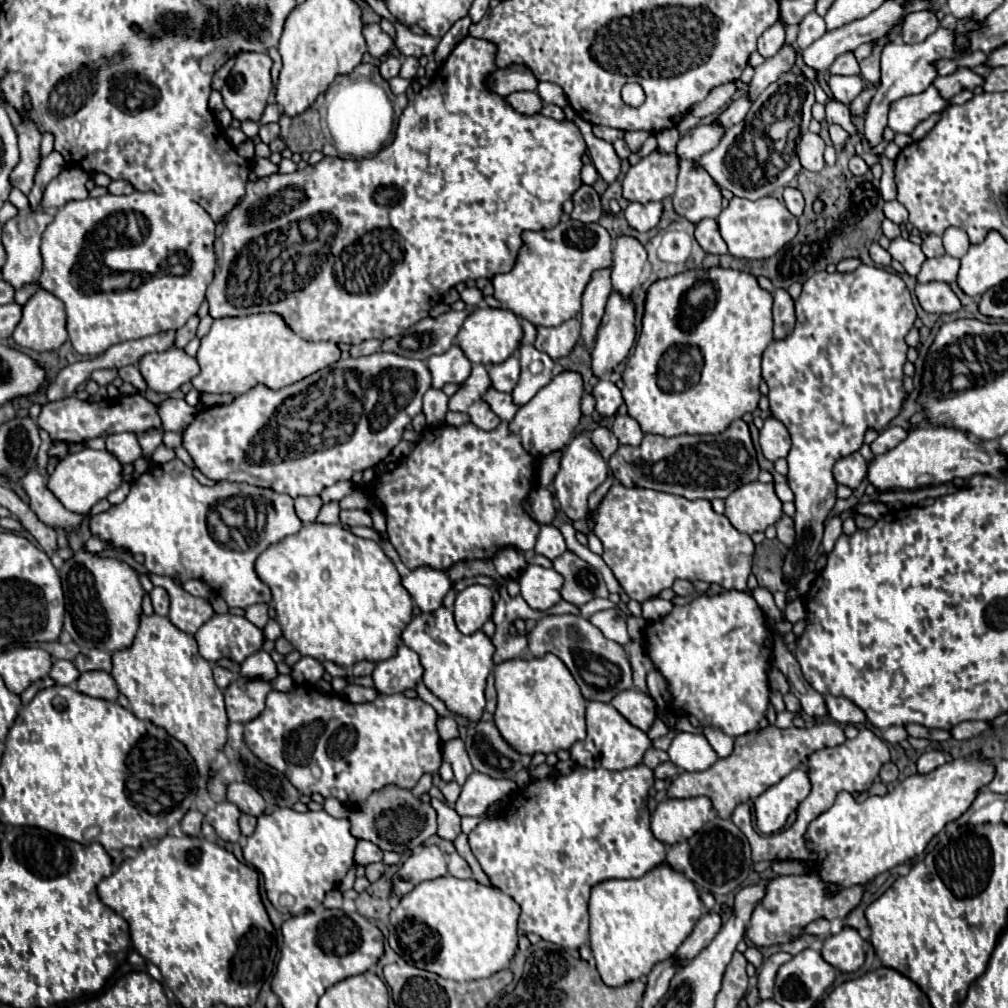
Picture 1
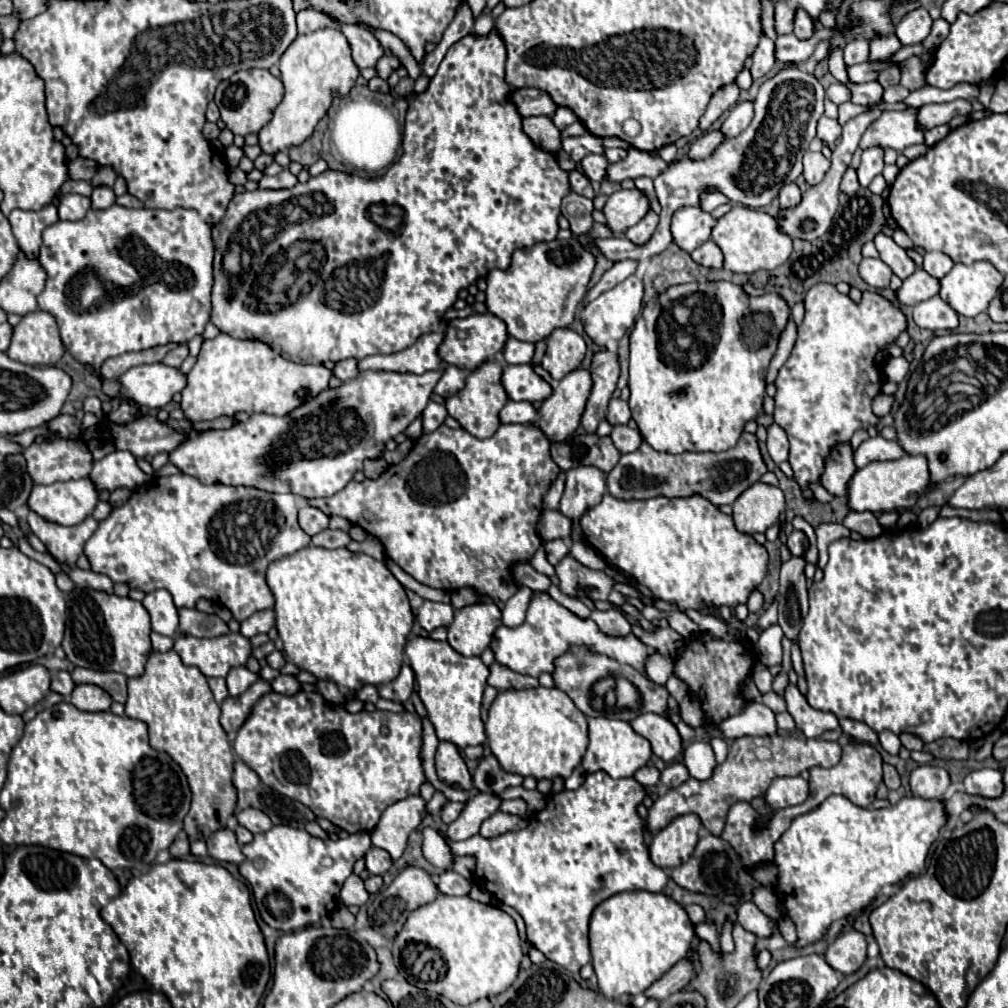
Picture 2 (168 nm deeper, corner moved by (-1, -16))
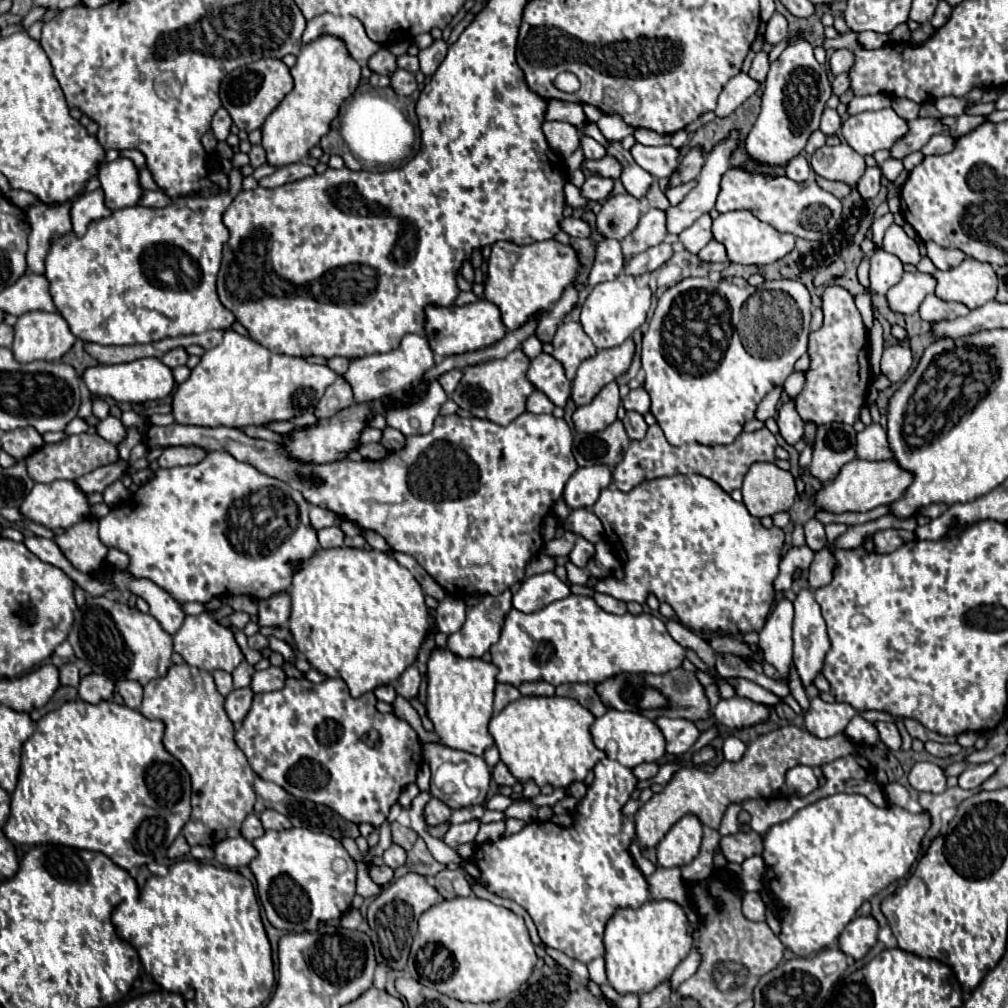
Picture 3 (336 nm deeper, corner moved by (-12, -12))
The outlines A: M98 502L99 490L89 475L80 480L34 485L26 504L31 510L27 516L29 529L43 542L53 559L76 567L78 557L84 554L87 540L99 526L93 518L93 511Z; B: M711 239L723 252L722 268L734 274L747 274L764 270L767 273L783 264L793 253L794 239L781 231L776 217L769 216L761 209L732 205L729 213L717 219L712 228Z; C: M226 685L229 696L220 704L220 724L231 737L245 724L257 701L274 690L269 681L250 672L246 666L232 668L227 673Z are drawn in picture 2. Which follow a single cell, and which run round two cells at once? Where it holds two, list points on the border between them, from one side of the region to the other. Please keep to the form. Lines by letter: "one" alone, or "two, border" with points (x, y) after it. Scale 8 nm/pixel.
A: two, border (31, 511), (50, 522), (64, 526), (74, 526), (92, 515)
B: one
C: two, border (258, 677), (240, 694), (229, 695)

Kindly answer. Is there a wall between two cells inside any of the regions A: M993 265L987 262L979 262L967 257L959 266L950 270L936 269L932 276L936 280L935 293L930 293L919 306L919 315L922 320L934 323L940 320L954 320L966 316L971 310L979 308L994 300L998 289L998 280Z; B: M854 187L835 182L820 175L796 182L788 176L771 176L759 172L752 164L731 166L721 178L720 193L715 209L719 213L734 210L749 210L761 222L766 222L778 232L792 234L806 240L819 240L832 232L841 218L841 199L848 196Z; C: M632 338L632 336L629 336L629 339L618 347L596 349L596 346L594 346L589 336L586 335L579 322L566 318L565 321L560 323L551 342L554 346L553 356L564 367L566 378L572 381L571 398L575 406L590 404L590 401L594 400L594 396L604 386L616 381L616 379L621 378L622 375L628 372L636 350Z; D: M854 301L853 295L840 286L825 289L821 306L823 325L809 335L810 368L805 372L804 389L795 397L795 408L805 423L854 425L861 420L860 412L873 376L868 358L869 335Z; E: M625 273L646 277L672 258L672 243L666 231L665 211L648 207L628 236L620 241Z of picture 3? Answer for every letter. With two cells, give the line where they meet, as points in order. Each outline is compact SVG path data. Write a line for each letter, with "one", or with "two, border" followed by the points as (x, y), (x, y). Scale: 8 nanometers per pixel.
A: two, border (935, 292), (941, 299), (961, 302), (970, 310)
B: two, border (814, 175), (815, 181), (821, 187), (840, 199)
C: two, border (597, 349), (593, 355), (586, 358), (578, 366), (573, 381)
D: one
E: two, border (667, 240), (665, 239), (652, 245), (625, 261)

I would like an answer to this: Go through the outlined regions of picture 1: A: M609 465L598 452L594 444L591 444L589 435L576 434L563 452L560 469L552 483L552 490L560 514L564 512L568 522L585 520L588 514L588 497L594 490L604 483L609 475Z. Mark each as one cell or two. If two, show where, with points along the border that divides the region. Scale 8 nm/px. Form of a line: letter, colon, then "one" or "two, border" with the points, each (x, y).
A: one

